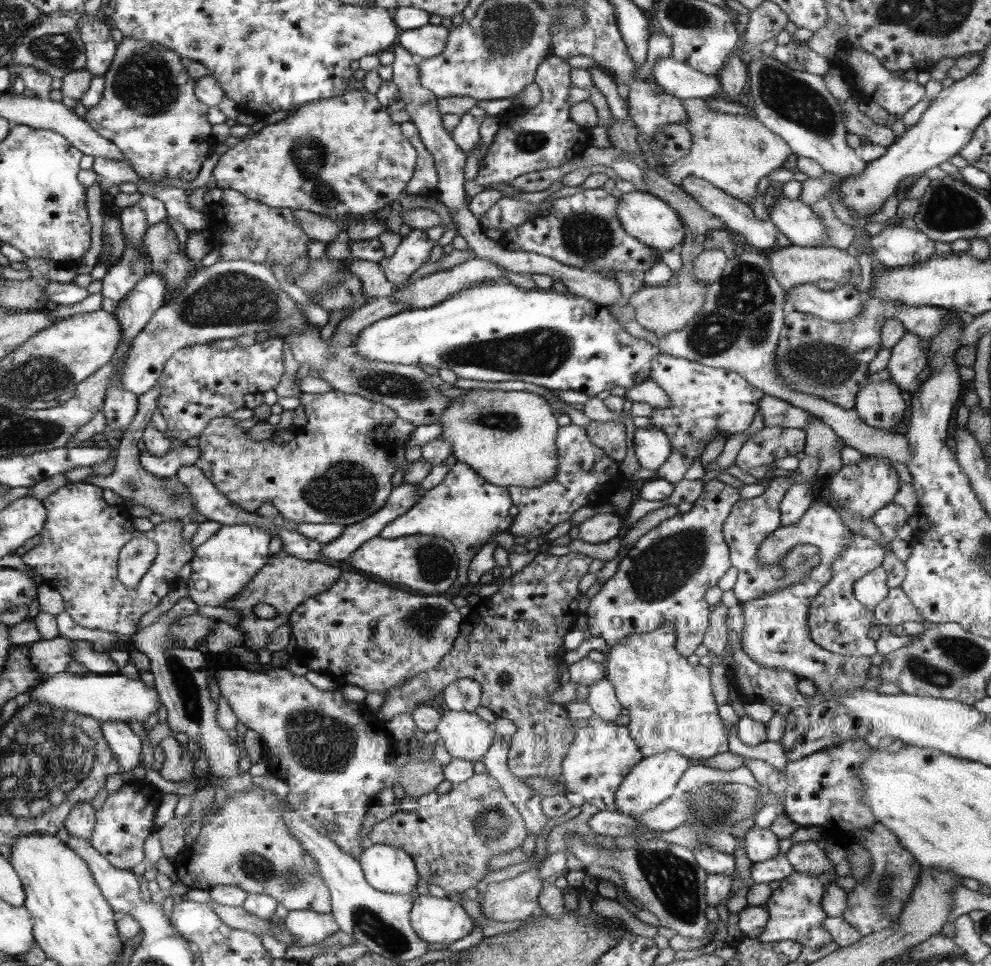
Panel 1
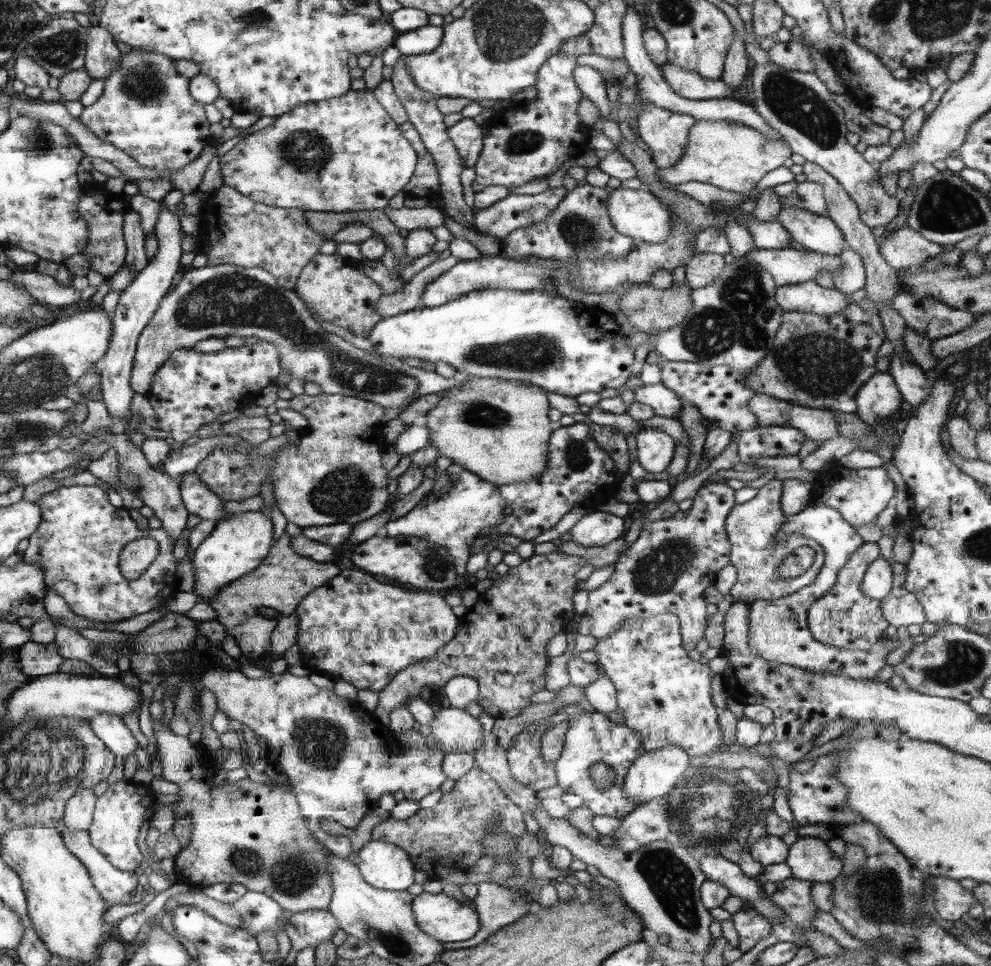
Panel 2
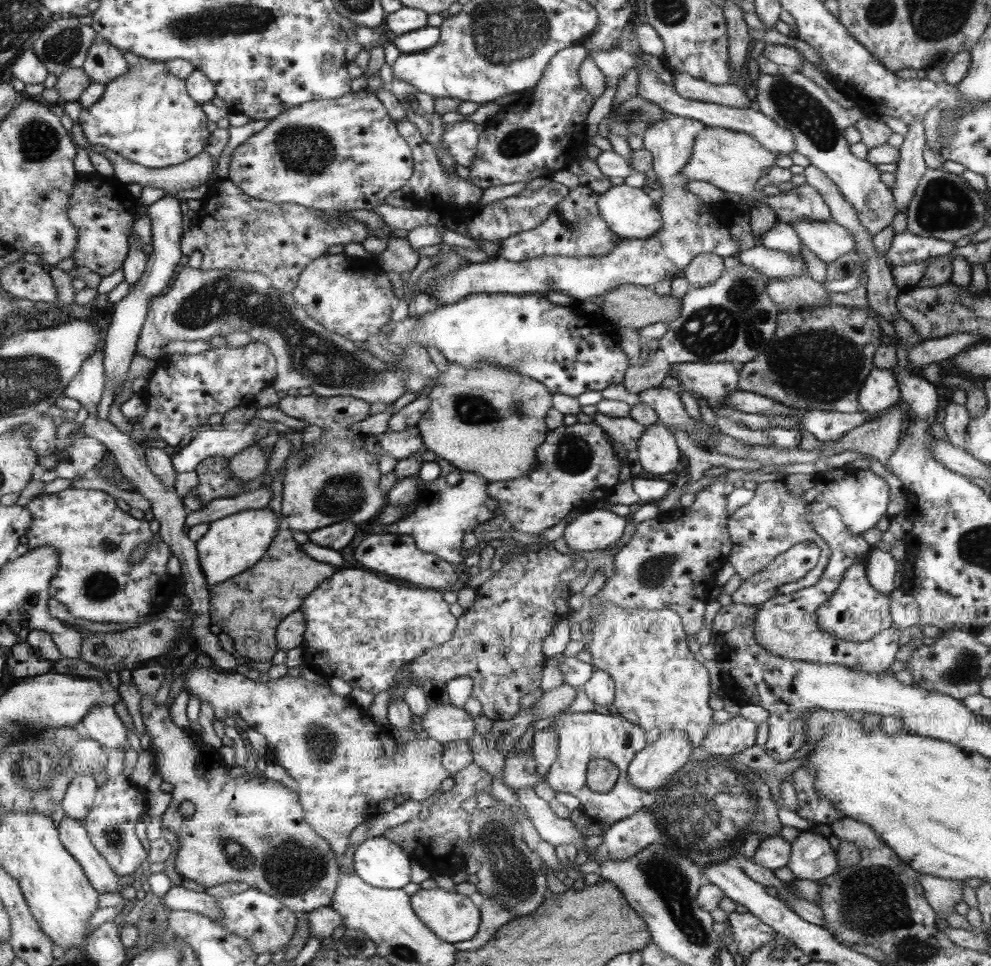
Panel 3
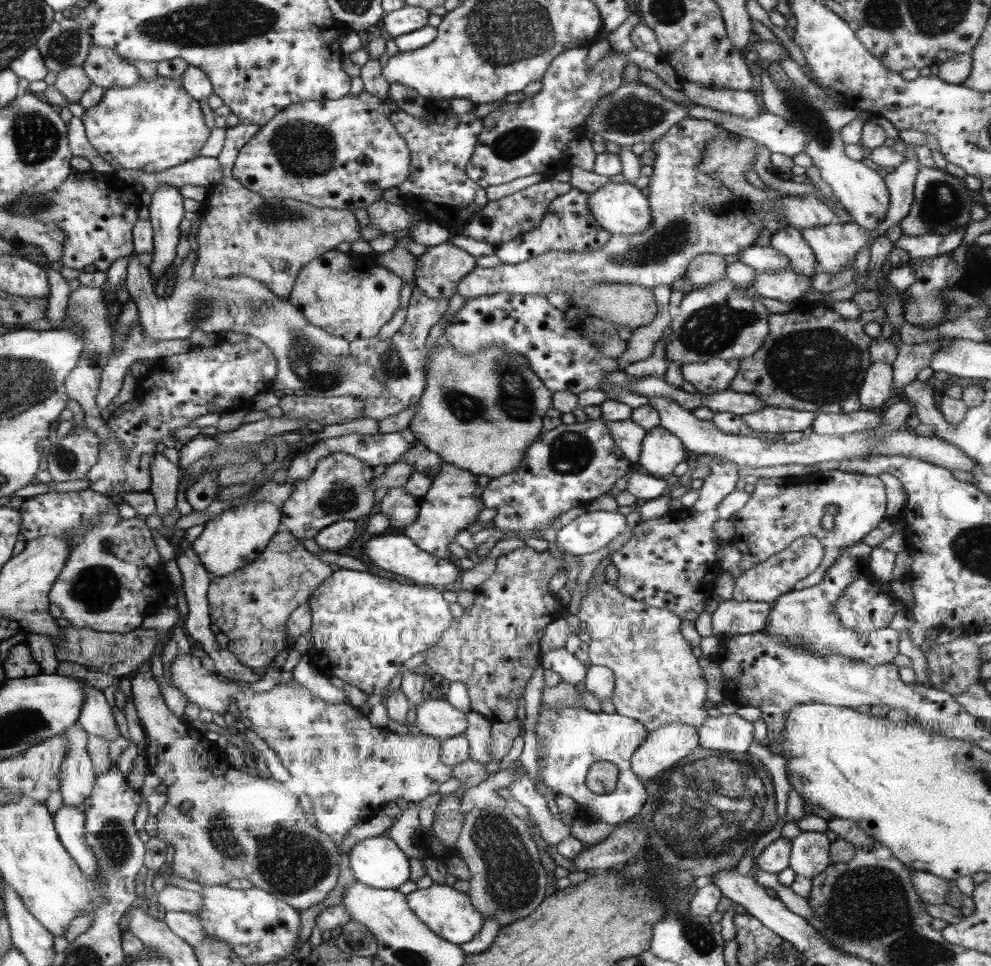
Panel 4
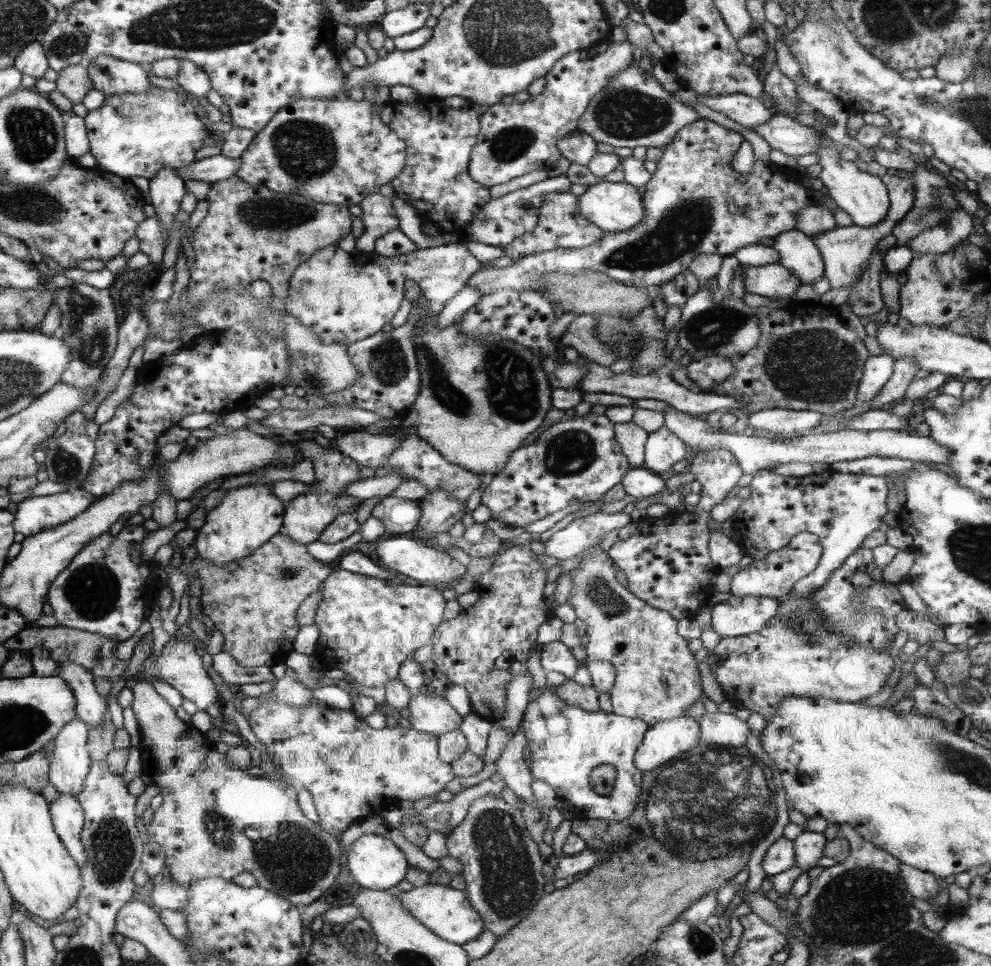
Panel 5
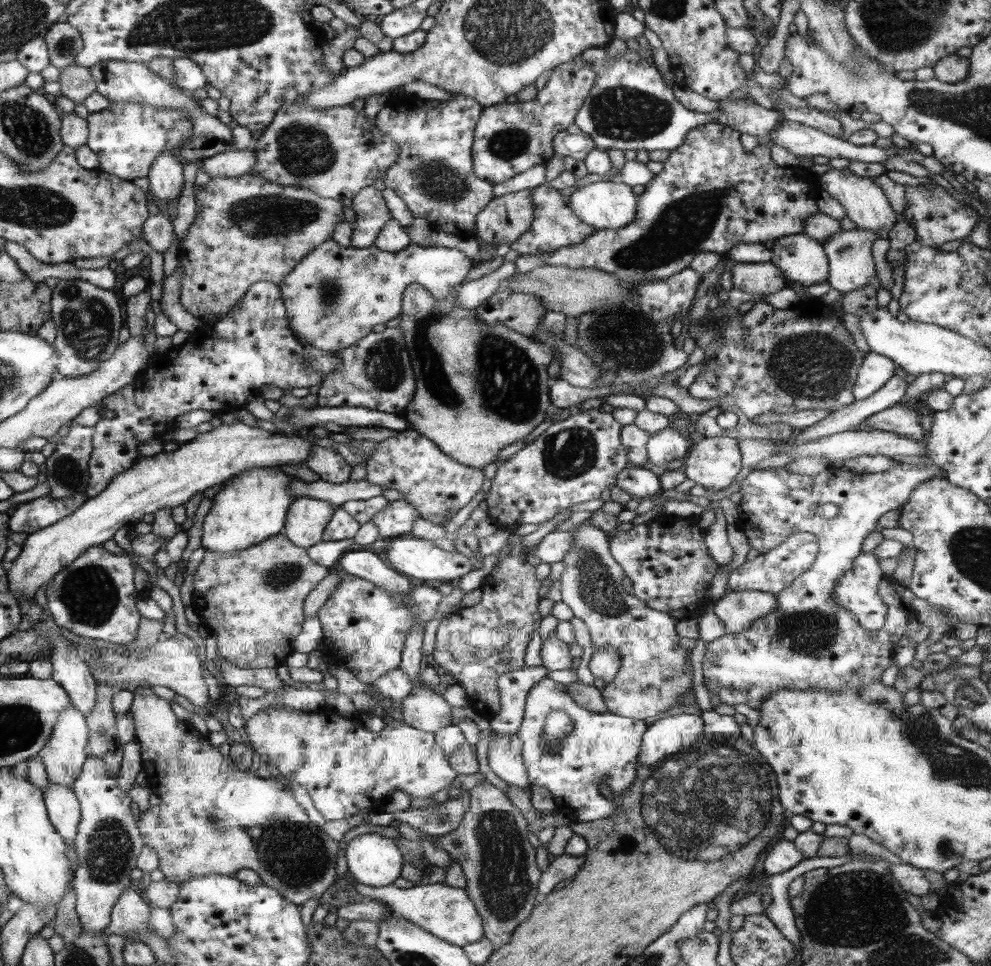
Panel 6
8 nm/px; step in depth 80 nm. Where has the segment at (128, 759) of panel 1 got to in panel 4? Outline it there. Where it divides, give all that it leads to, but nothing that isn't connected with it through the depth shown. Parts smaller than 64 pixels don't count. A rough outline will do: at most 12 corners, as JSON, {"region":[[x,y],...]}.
{"region":[[87,690],[78,723],[90,735],[110,740],[120,734],[102,690]]}

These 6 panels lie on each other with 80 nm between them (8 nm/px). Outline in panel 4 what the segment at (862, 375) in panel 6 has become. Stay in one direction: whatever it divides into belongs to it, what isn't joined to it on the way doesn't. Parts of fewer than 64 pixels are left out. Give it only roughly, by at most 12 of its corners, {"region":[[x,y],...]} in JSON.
{"region":[[872,362],[858,396],[862,410],[884,410],[893,366]]}

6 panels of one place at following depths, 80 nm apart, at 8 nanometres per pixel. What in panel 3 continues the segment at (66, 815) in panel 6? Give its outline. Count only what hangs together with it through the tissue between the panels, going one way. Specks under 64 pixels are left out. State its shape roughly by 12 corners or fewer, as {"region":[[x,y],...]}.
{"region":[[64,816],[58,829],[99,890],[121,894],[138,875],[117,875],[92,844],[82,820]]}

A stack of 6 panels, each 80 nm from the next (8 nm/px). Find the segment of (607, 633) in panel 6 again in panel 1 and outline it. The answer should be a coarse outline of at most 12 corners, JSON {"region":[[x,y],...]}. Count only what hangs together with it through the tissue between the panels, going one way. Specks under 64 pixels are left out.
{"region":[[667,620],[610,644],[643,758],[728,751],[710,669]]}

